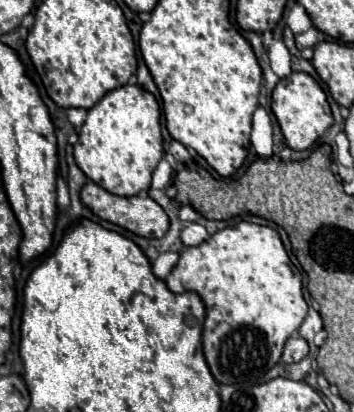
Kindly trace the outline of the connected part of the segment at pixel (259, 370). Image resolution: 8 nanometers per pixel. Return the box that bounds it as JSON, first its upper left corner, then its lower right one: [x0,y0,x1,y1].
[166,222,308,384]

